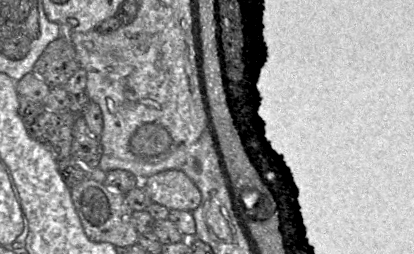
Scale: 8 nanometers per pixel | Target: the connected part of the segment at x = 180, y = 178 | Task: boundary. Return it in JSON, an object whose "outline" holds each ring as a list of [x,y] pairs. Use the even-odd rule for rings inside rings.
{"outline":[[[163,171],[140,181],[152,203],[168,210],[194,211],[201,194],[193,181],[181,171]]]}

